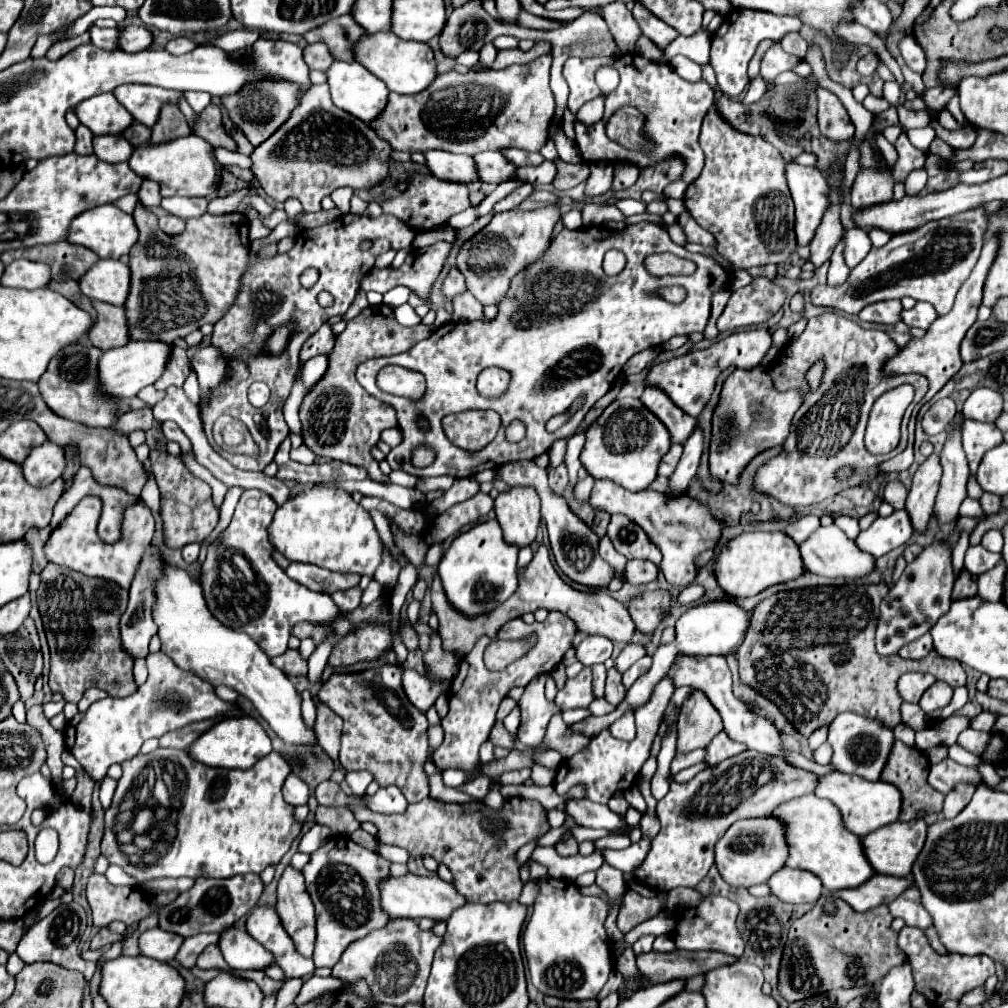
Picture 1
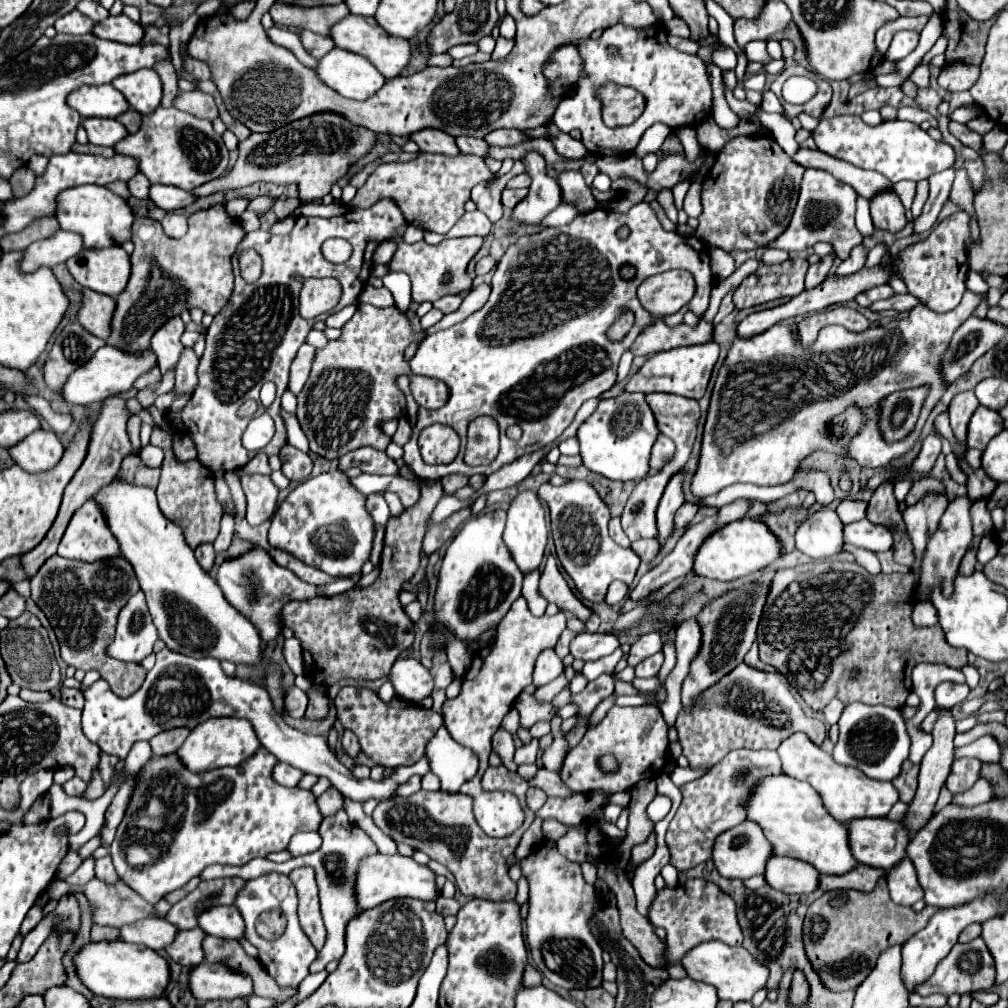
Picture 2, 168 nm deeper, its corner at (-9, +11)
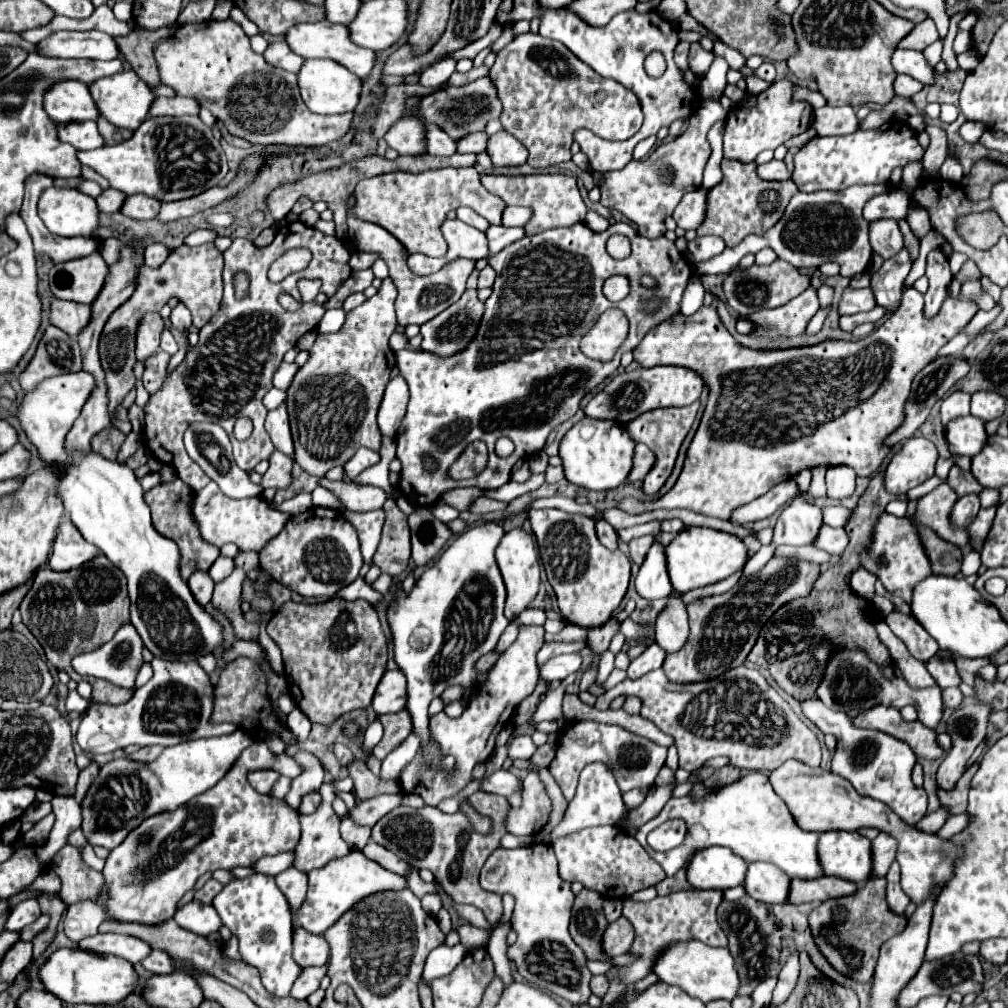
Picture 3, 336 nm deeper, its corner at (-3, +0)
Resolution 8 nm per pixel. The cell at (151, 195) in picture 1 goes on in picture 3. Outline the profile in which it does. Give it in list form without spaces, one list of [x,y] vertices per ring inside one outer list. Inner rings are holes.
[[[114,188],[104,190],[102,196],[96,198],[100,212],[118,212],[122,208],[124,200],[126,200],[126,194],[122,194],[122,190],[114,190]]]

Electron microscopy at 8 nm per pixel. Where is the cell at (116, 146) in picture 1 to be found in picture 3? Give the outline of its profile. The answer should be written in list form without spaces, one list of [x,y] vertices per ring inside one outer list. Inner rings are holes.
[[[96,122],[58,124],[58,136],[62,142],[72,144],[76,150],[96,150],[104,146],[104,138],[98,132]]]

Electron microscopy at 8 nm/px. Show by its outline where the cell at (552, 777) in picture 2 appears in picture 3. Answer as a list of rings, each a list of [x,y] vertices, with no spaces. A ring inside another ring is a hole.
[[[498,770],[494,772],[484,784],[482,788],[484,792],[492,792],[492,794],[500,794],[500,796],[512,796],[514,792],[522,794],[522,778],[516,778],[512,772],[508,770]]]

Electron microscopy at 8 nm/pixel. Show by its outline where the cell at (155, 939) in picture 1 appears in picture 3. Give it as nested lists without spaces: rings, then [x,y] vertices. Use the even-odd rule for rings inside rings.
[[[96,934],[96,936],[80,940],[80,948],[96,952],[96,954],[114,954],[132,964],[138,964],[152,950],[140,938],[134,938],[128,934]]]

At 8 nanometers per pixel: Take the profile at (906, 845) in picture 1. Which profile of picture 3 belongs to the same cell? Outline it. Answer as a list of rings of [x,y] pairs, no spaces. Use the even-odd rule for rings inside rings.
[[[826,832],[818,842],[818,858],[826,876],[838,876],[856,884],[872,878],[872,842],[858,832]]]

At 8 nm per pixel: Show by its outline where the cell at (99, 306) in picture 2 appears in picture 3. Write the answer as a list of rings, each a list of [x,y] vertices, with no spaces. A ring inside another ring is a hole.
[[[54,300],[52,302],[52,314],[50,322],[76,338],[84,328],[86,322],[90,322],[90,306],[78,304],[78,302],[66,302],[66,300]]]

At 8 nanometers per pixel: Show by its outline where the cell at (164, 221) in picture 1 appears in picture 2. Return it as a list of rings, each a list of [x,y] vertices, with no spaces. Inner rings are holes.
[[[170,213],[162,219],[162,229],[168,237],[174,237],[174,239],[180,239],[186,229],[188,229],[188,223],[186,223],[186,215],[182,213]]]

